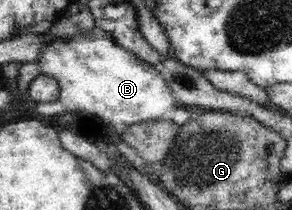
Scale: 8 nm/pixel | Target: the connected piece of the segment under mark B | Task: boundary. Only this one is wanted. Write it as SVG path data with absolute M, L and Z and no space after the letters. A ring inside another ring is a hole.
M94 25L90 30L79 32L73 39L64 41L55 39L45 44L39 59L38 70L40 74L47 75L58 84L58 98L53 103L37 103L37 113L42 116L62 115L70 112L81 112L85 115L97 115L107 125L145 123L146 120L165 119L167 109L178 106L173 92L166 80L160 75L152 63L138 59L127 48L123 48L104 28Z

